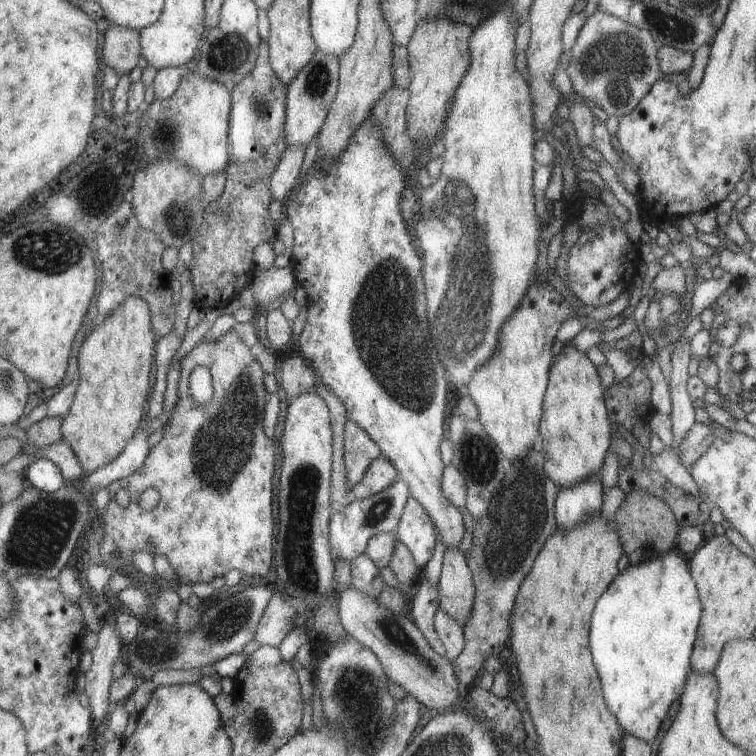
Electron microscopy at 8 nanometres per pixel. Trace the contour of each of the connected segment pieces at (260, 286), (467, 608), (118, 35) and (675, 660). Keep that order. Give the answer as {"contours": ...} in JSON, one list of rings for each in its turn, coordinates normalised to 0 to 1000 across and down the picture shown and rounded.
{"contours":[[[[385,353],[354,354],[354,357],[339,358],[331,376],[337,397],[351,405],[364,398],[377,386],[389,382],[394,376],[392,362]]],[[[591,725],[587,749],[579,770],[582,804],[616,831],[616,817],[624,810],[630,775],[615,733],[606,725]]],[[[151,30],[140,40],[140,53],[138,53],[134,74],[138,82],[157,99],[171,98],[183,89],[188,71],[187,53],[183,40]]],[[[894,725],[868,735],[865,741],[833,746],[791,791],[783,812],[780,860],[799,905],[802,929],[825,970],[841,974],[860,985],[865,983],[878,950],[884,947],[886,933],[903,917],[907,898],[915,886],[915,861],[926,828],[929,798],[910,739]]]]}

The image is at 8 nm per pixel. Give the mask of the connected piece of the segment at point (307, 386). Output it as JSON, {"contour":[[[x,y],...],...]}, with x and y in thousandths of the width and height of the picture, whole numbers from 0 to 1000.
{"contour":[[[384,471],[370,484],[370,508],[385,529],[417,517],[417,491],[401,471]]]}

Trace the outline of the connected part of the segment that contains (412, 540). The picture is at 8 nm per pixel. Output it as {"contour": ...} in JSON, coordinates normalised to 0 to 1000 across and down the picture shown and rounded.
{"contour":[[[545,655],[537,664],[524,706],[545,730],[550,749],[558,754],[574,733],[578,701],[566,677]]]}

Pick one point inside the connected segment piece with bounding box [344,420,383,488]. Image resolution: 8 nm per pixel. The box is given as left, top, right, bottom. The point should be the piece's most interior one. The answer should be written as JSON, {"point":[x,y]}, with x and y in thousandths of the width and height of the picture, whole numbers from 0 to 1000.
{"point":[476,597]}

